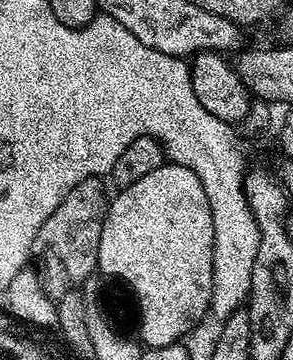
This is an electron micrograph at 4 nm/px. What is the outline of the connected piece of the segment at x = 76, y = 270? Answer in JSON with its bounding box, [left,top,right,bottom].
[37,176,109,298]

